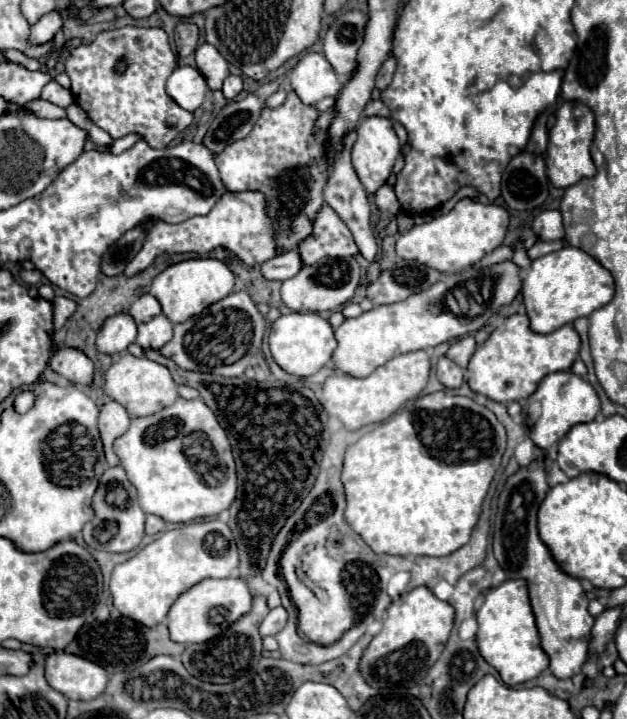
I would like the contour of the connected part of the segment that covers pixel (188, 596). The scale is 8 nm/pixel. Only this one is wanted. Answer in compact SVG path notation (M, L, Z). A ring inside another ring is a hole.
M205 579L185 591L167 613L169 635L175 643L205 643L223 633L235 619L251 609L251 593L241 579Z

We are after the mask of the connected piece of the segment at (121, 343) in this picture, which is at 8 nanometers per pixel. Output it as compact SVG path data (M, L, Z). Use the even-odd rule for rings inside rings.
M127 313L109 317L97 333L97 351L105 355L117 355L127 351L127 347L137 337L137 325Z

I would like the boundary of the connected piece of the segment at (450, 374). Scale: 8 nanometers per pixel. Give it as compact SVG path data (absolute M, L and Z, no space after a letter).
M441 357L437 363L437 379L449 389L459 389L463 383L463 369L451 363L451 359Z

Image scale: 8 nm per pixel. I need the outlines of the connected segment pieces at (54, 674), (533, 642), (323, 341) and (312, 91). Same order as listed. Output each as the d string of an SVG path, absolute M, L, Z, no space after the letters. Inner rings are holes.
M55 651L45 661L47 683L73 701L91 701L99 697L109 679L103 667L65 651Z
M509 579L499 587L491 587L485 593L485 601L477 611L477 623L479 653L499 671L501 679L507 685L519 685L529 679L535 679L541 671L549 667L549 657L541 649L541 637L535 625L535 615L531 609L525 579Z
M287 313L273 323L269 333L269 345L273 359L281 369L297 377L309 377L331 361L337 341L331 323L319 313Z
M307 53L291 71L291 87L307 105L317 105L323 97L337 95L341 81L323 53Z

